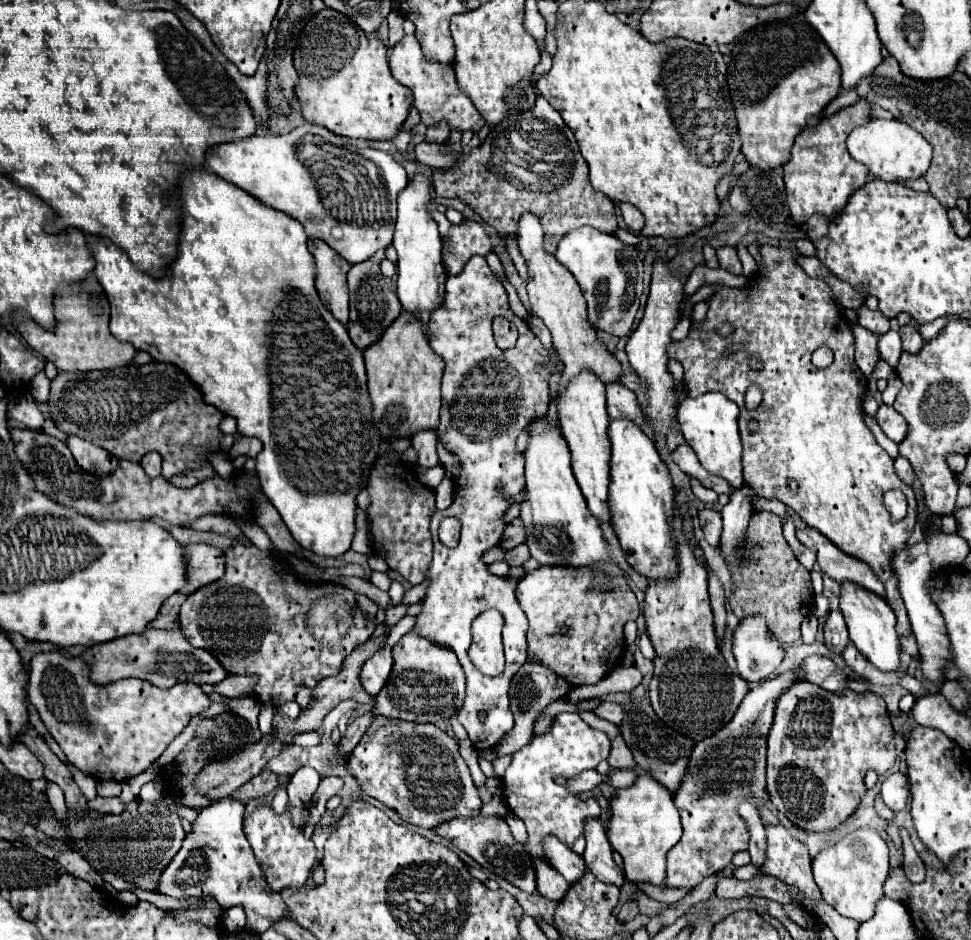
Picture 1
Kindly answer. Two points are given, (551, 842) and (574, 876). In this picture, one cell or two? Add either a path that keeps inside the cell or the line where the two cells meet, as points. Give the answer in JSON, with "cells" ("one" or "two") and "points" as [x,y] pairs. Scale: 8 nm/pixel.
{"cells":"one","points":[[572,874]]}

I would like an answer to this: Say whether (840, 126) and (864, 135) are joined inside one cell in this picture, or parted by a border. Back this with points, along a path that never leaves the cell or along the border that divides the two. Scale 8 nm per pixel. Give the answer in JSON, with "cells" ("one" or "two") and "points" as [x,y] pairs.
{"cells":"two","points":[[871,118],[867,123],[864,123],[864,125],[856,127],[848,135],[846,141],[850,155],[856,161],[863,163],[870,170],[871,177]]}

